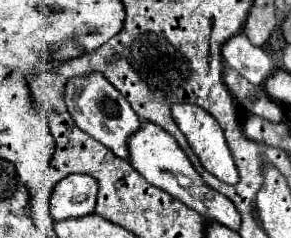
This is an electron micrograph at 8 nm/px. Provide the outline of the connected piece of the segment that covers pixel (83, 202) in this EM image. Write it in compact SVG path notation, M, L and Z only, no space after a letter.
M68 175L64 177L54 193L52 193L52 217L54 221L70 219L70 217L84 217L94 213L98 199L98 181L90 175Z

